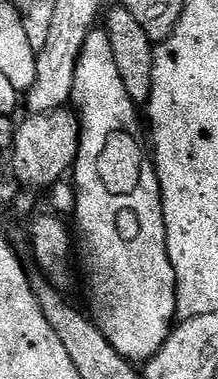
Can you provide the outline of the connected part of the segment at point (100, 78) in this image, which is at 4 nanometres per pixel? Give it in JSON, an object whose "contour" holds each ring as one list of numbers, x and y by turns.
{"contour":[[95,27,87,34,83,46,79,52,79,58,75,64,75,78,73,79,73,91,70,104,79,118,79,150,75,156,73,166,73,188,76,195,76,209,73,214,73,233,77,238,77,265,83,268,83,277,87,280,87,301,91,304,89,317,96,328,103,333,109,345,112,345,126,361,132,363,146,363,165,343,165,339,171,334,177,321,175,312,175,272,173,263,169,259,167,251,167,232,165,231,165,219,163,218,163,204,161,203,161,191,159,180,155,174,152,158,143,150,143,145,135,136,139,133,139,113,134,101,129,99,129,91,125,91,125,83,121,83,121,75,117,71,117,63,113,59,113,47,109,43,109,35,106,28]]}

